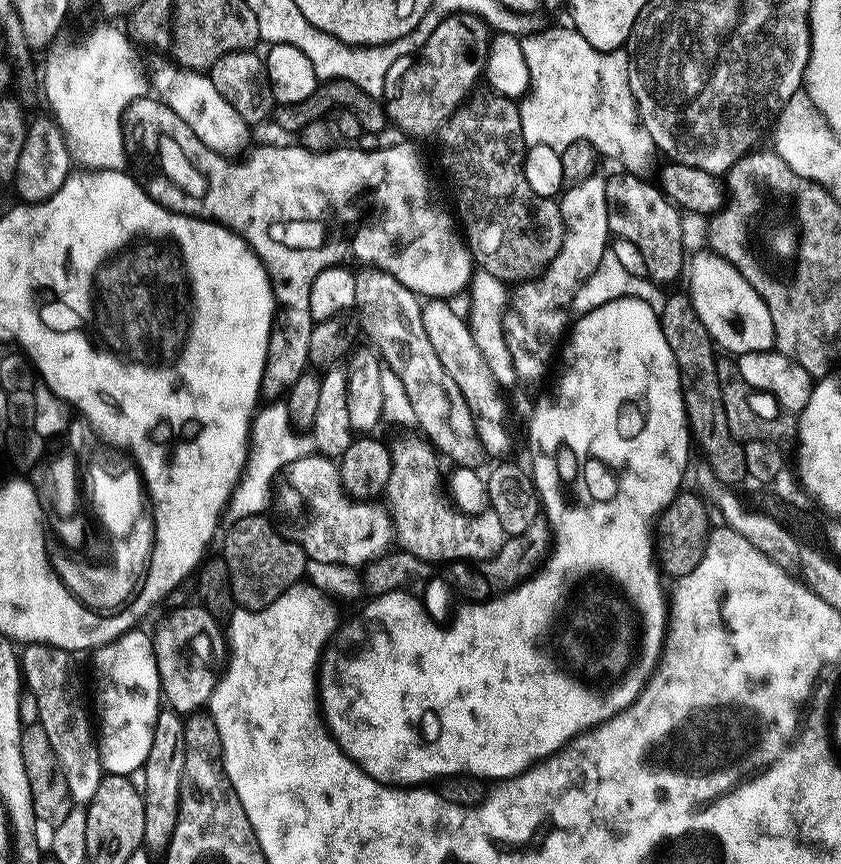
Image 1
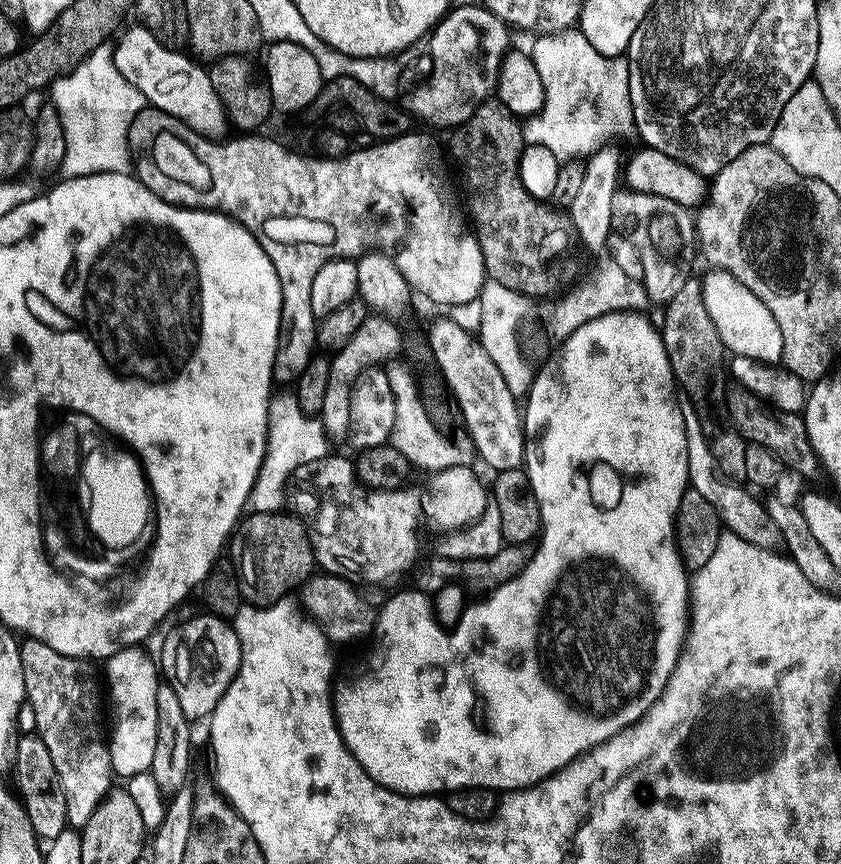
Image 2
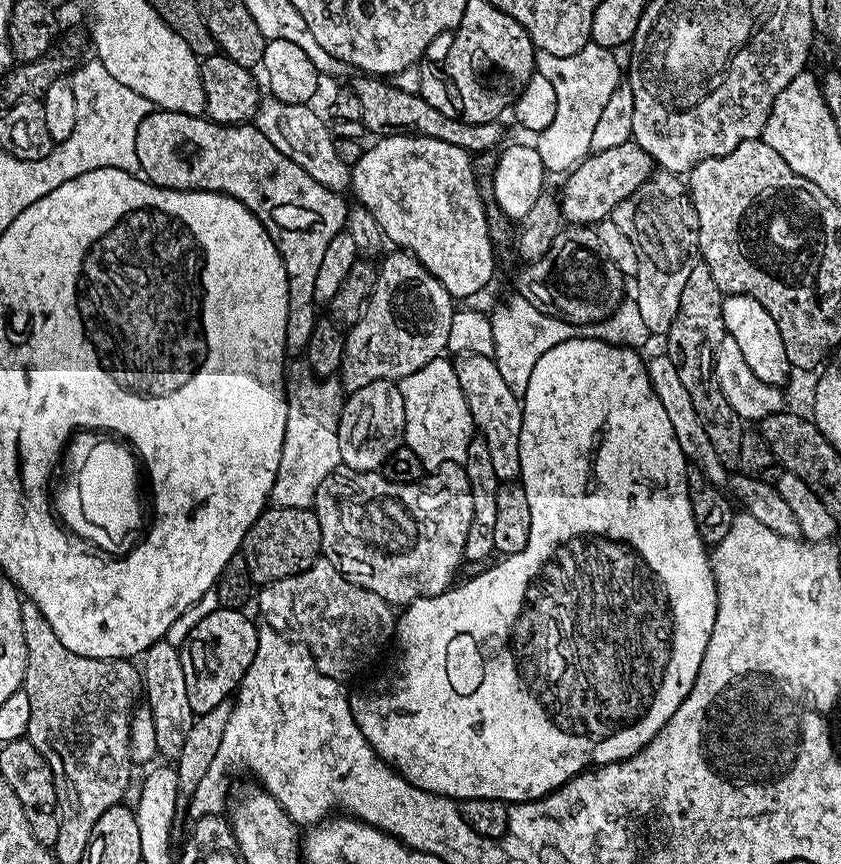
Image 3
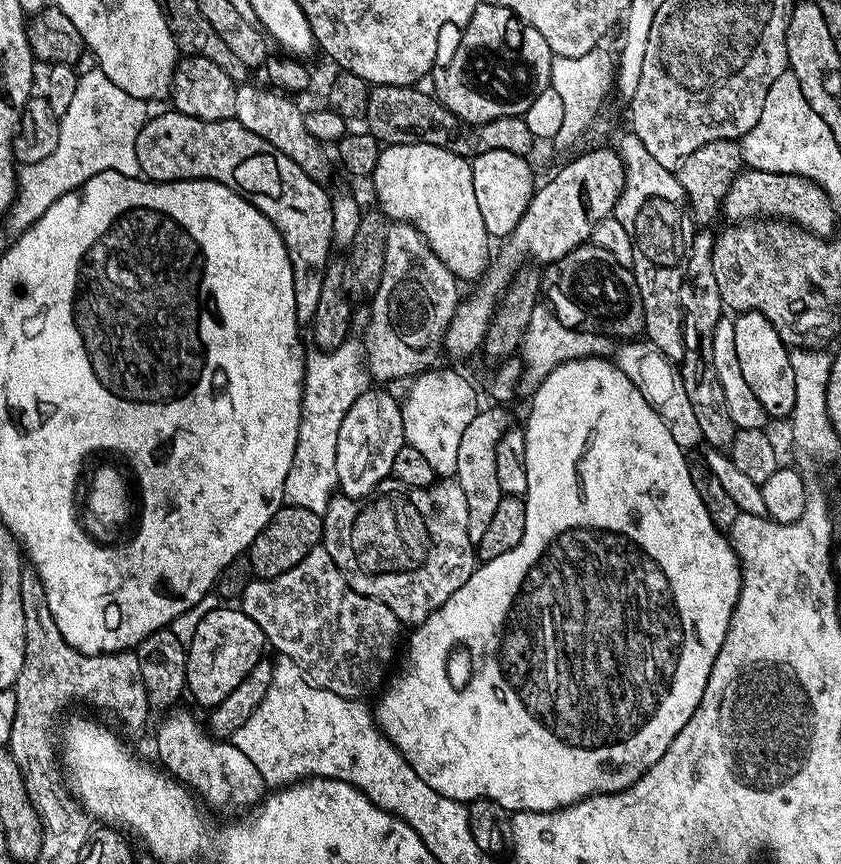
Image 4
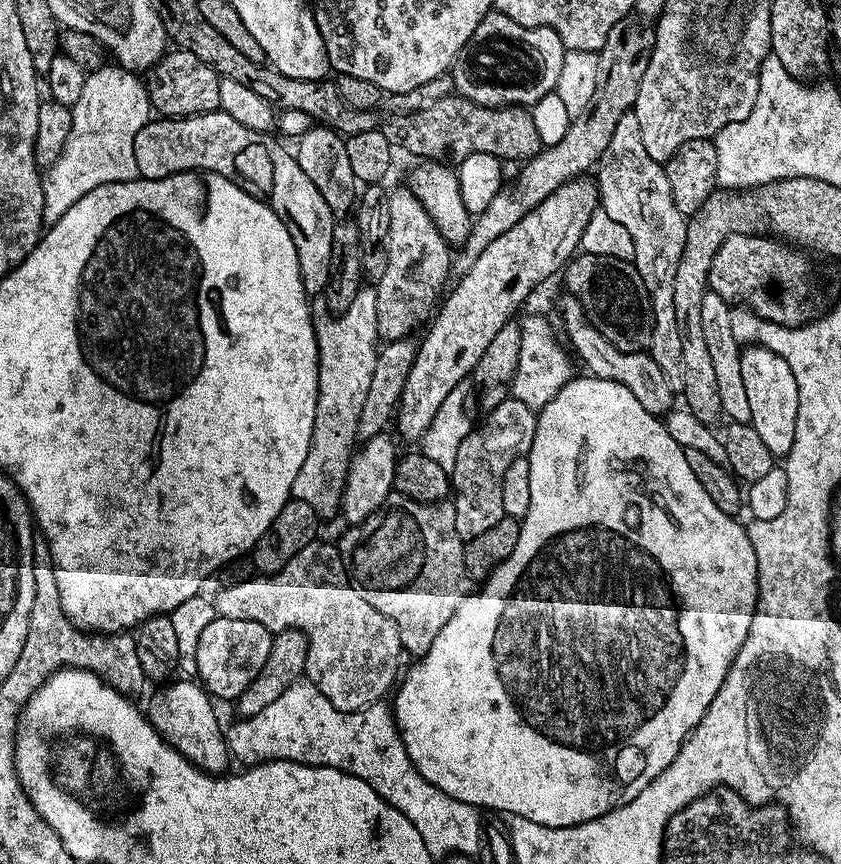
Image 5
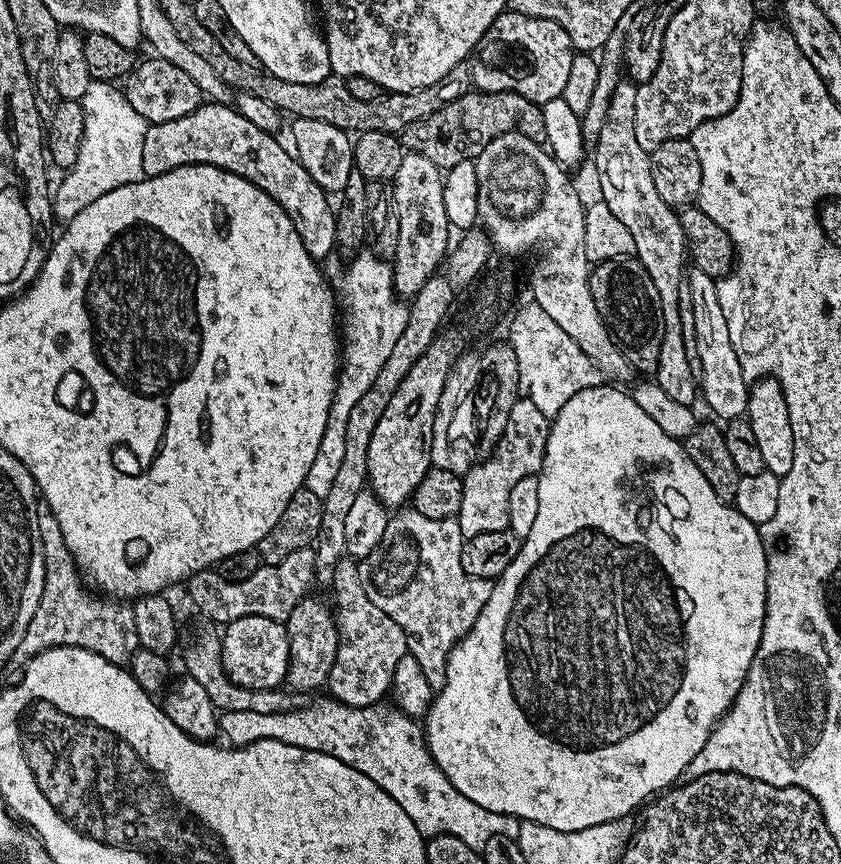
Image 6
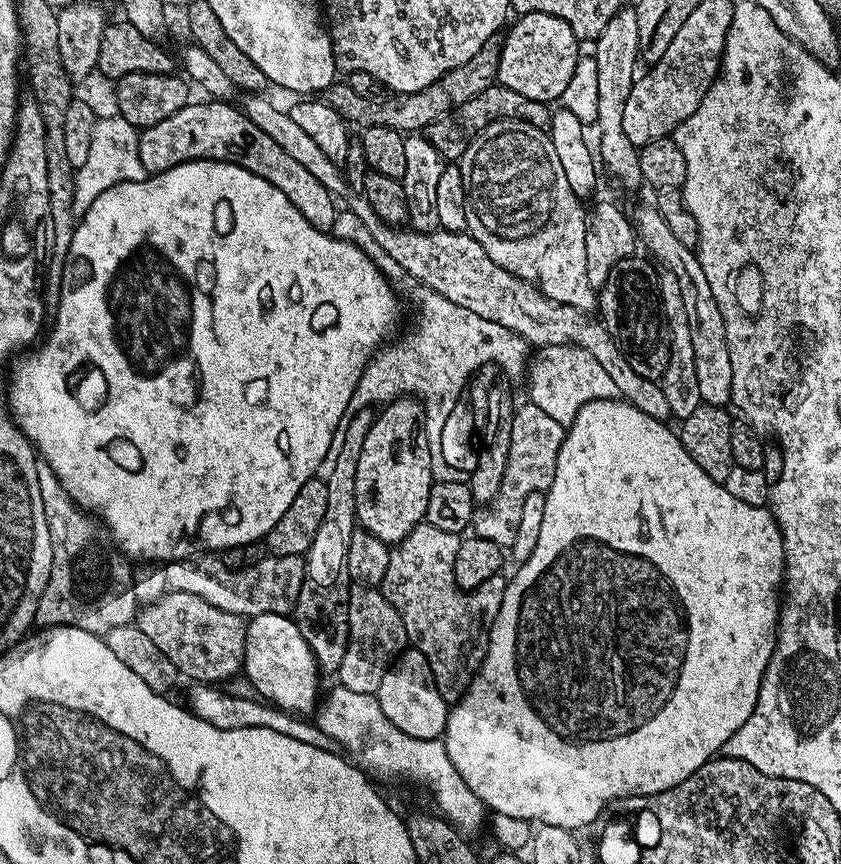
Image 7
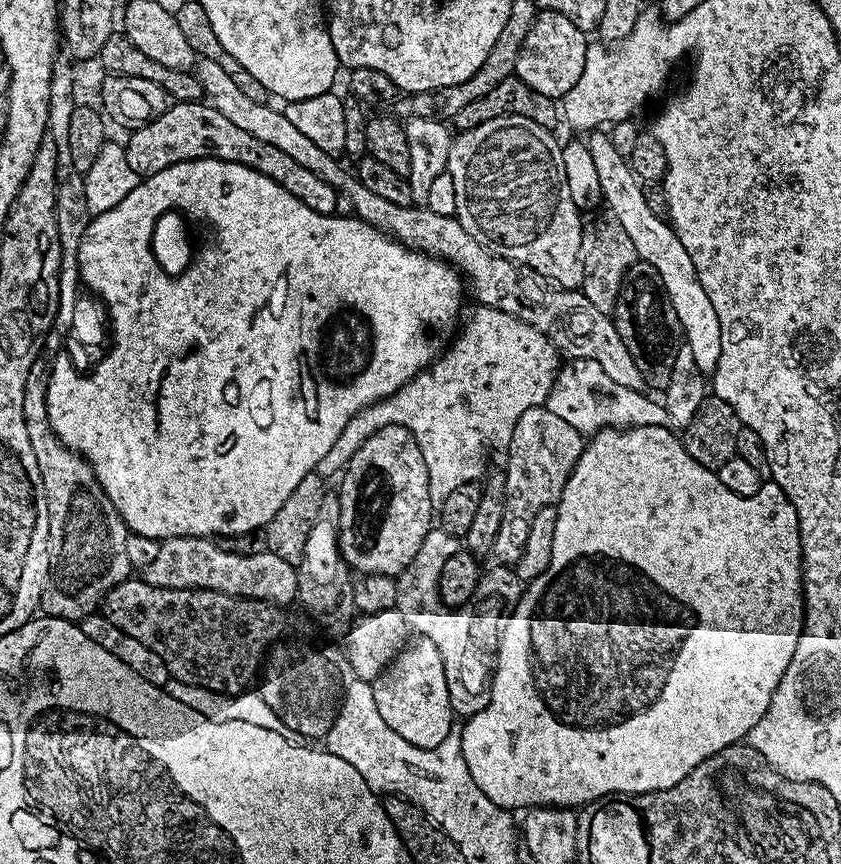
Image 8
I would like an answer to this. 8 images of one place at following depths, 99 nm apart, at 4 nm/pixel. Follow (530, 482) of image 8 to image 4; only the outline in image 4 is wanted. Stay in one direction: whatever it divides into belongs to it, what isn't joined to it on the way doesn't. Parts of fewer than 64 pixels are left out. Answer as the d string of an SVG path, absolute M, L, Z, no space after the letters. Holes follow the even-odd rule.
M481 407L477 411L474 422L466 426L466 434L462 434L462 443L458 446L458 469L465 471L462 483L468 503L468 533L473 545L482 542L482 534L486 534L486 529L490 526L490 518L494 518L494 509L498 507L502 495L498 486L494 458L498 442L509 431L510 425L508 425L508 416L503 412L505 410L503 407L491 407Z

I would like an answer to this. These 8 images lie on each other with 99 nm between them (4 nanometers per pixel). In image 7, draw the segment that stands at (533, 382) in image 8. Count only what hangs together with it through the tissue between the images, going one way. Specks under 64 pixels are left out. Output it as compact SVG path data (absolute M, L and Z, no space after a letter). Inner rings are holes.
M347 210L337 211L330 231L339 240L357 244L380 269L380 274L389 282L400 280L399 291L403 295L405 292L416 303L416 325L413 326L412 332L406 333L397 344L389 343L377 351L376 355L372 357L372 361L368 363L365 376L354 390L352 404L380 406L405 394L416 397L424 405L425 425L430 426L433 420L440 420L436 424L436 433L432 430L427 431L433 479L469 483L470 474L475 469L478 459L477 435L473 428L471 410L471 386L475 383L476 376L484 364L496 364L505 377L523 377L529 366L530 346L521 336L514 334L514 330L506 330L506 326L498 326L498 322L490 322L490 318L482 318L479 314L473 314L471 310L465 310L463 306L454 306L454 302L450 302L450 298L442 298L442 294L430 290L425 284L416 283L413 276L410 276L406 270L402 270L402 266L398 266L398 262L394 262L394 258L390 258L390 254L386 254L386 250L382 250L382 246L378 246L378 242L374 242L370 230L366 230L366 225L358 219L358 214Z

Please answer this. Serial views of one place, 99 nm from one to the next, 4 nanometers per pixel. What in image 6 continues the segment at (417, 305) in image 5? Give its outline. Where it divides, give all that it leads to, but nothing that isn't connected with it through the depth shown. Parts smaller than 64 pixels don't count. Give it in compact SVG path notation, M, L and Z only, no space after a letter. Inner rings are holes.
M405 151L391 185L392 201L396 204L398 214L398 250L391 261L392 282L401 297L408 298L420 292L424 283L437 275L450 251L450 225L443 206L443 184L442 170L434 166L430 158Z

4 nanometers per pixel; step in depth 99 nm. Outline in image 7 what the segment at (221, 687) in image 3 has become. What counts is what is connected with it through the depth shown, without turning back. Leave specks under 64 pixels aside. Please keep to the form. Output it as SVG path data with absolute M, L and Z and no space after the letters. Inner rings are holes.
M258 614L247 621L244 633L243 675L248 678L261 701L289 714L313 713L317 707L320 671L302 630L291 615Z

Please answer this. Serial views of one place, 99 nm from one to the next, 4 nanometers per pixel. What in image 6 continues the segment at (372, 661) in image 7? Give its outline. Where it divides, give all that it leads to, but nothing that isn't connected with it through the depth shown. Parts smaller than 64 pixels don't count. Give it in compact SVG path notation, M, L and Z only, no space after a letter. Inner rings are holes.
M341 558L337 562L332 569L330 587L337 598L334 608L338 646L326 686L331 690L331 697L340 704L365 708L379 703L391 691L394 670L408 653L406 636L387 611L379 609L374 601L366 598L355 559Z

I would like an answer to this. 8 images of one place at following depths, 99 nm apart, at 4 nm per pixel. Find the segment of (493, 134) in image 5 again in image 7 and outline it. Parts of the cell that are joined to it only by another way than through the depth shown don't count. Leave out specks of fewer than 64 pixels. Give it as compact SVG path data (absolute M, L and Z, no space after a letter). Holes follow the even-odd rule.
M499 82L492 84L478 98L470 98L470 102L462 102L450 114L438 118L426 129L428 141L445 161L459 161L460 155L470 146L470 142L487 124L495 120L525 120L530 126L538 126L545 130L552 126L552 112L549 105L538 102L534 98L526 98L526 94L518 94L518 90L510 90Z

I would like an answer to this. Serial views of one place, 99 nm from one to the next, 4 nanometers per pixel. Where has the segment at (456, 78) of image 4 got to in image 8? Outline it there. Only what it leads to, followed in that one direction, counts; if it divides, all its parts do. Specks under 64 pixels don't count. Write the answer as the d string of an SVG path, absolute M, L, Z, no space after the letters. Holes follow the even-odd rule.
M541 11L537 15L534 26L530 26L530 34L526 34L526 42L522 42L522 50L518 50L518 62L515 75L530 90L538 90L538 94L546 94L550 99L559 101L567 97L570 86L578 82L582 70L586 66L586 50L589 37L570 18L561 12Z

